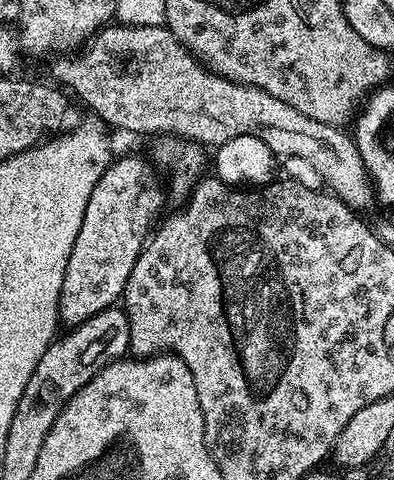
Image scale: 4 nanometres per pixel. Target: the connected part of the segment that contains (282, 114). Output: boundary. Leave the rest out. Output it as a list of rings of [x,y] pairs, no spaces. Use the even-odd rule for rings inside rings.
[[[109,24],[92,35],[83,48],[57,57],[53,62],[56,62],[52,66],[52,74],[58,80],[56,82],[72,94],[76,93],[97,114],[93,115],[109,127],[117,126],[132,134],[168,134],[164,136],[175,136],[204,148],[220,147],[238,136],[254,136],[262,140],[275,156],[302,156],[314,164],[324,186],[347,206],[363,212],[374,202],[372,180],[362,164],[355,137],[349,131],[347,134],[347,129],[310,120],[310,116],[302,116],[298,108],[290,108],[290,104],[278,100],[278,96],[270,96],[270,92],[262,92],[262,88],[247,86],[214,73],[168,31],[167,25]]]

